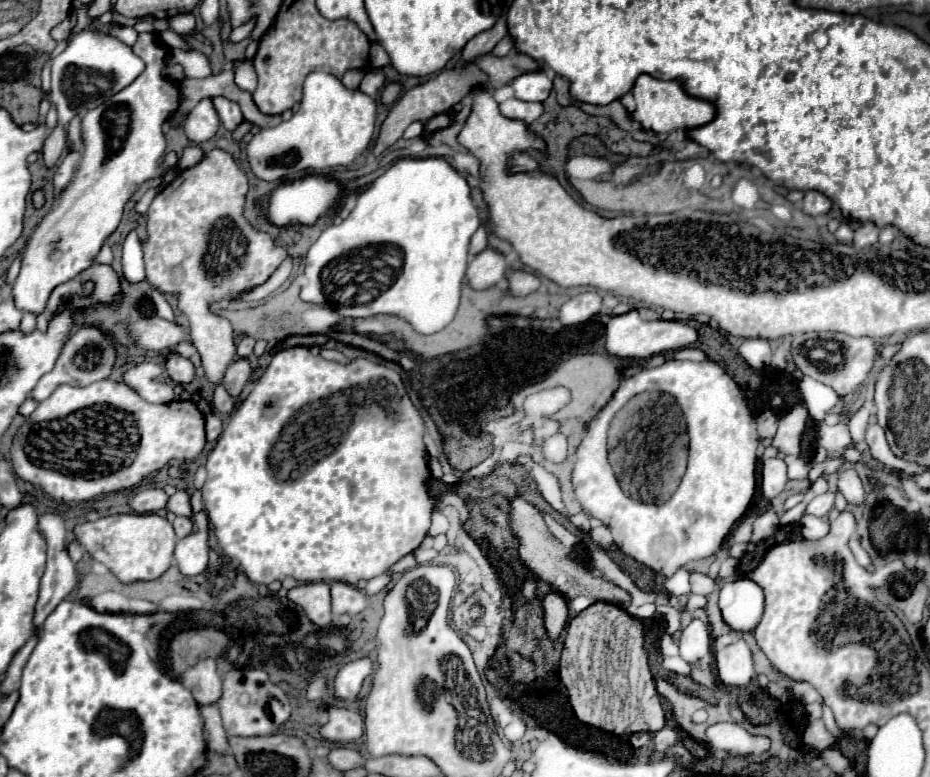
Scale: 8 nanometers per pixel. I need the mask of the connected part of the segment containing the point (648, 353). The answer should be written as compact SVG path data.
M631 310L627 314L609 318L605 338L607 338L605 348L609 354L623 360L645 360L659 352L677 350L693 344L697 340L697 330L679 320L643 320L639 310Z

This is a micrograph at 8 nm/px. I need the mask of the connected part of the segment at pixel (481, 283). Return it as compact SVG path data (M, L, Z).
M487 246L483 252L479 252L477 256L471 258L469 266L467 266L467 284L473 290L485 290L493 284L497 284L499 280L505 278L505 258L499 250Z

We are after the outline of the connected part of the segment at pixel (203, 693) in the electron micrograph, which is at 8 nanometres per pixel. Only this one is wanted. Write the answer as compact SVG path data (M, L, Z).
M201 660L199 666L185 672L183 684L193 692L201 706L217 704L221 698L221 678L215 670L215 660Z

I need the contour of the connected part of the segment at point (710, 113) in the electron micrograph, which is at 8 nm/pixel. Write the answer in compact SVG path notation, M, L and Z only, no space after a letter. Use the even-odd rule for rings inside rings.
M641 74L641 76L637 76L637 80L631 88L631 94L637 102L635 110L631 112L633 122L637 122L645 130L653 130L655 134L669 134L669 132L677 132L677 130L689 132L693 128L709 124L717 114L713 102L687 94L679 80L659 80L649 74Z

